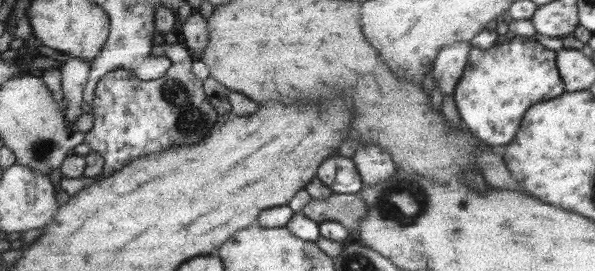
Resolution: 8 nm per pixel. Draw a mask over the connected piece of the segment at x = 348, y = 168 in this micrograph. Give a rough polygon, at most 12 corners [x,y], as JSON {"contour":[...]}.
{"contour":[[338,154],[316,176],[340,194],[364,186],[354,161]]}

